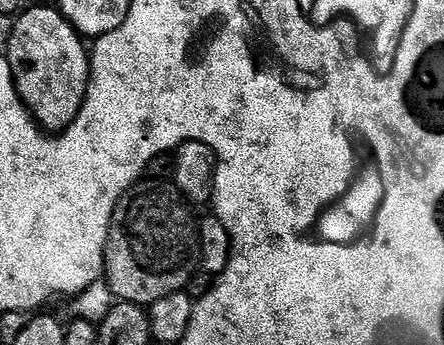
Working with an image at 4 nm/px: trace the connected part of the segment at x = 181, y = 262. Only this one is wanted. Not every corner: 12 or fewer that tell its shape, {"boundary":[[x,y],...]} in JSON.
{"boundary":[[138,182],[105,243],[104,283],[150,306],[199,272],[176,183]]}

